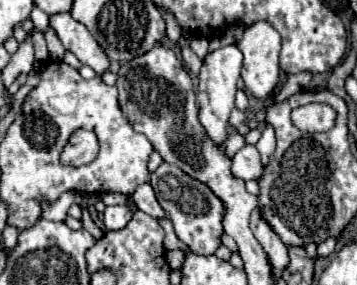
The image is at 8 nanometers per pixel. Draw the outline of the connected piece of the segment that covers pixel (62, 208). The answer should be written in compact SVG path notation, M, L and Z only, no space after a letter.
M64 192L54 204L44 206L42 216L46 220L52 220L52 222L64 222L66 216L68 216L68 208L72 204L82 204L82 194L78 194L78 192Z

